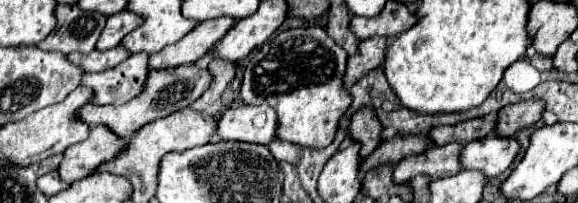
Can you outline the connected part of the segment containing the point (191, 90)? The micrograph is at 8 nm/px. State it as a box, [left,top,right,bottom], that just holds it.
[78,63,212,137]

